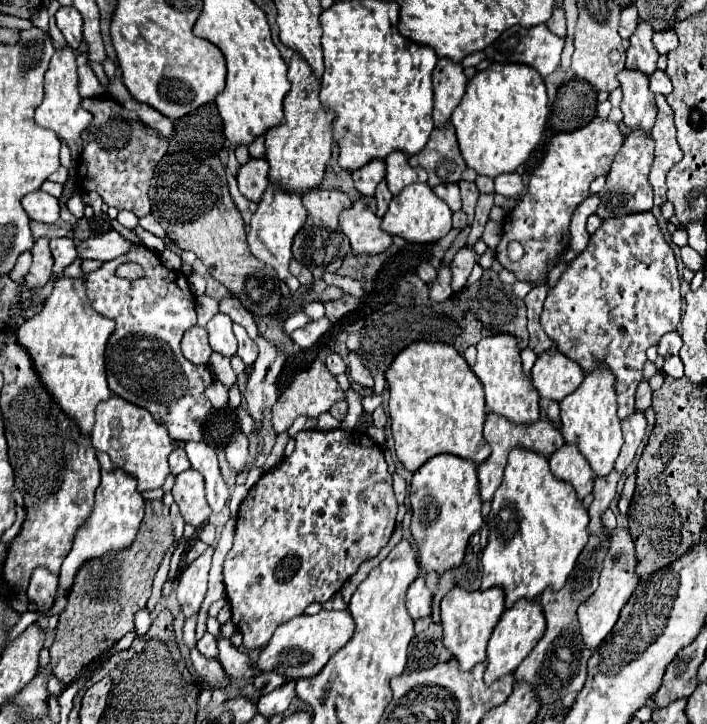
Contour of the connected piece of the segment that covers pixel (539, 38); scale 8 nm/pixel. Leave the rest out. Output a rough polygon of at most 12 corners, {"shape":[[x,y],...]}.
{"shape":[[546,24],[512,26],[494,42],[494,60],[522,62],[548,76],[564,40]]}

